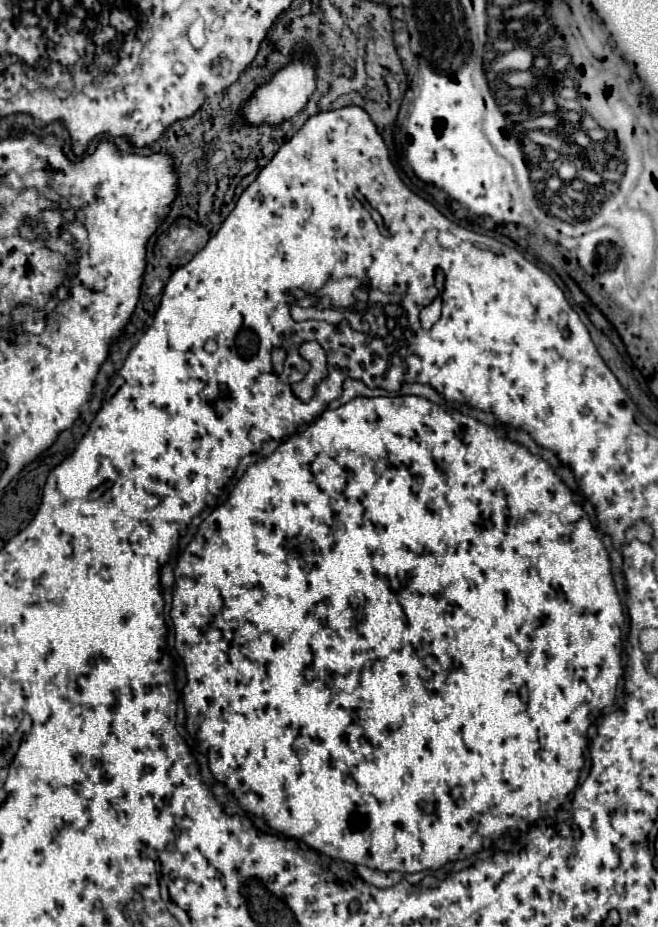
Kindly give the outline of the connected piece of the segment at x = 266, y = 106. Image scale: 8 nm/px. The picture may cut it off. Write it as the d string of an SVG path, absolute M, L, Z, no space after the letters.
M296 58L294 62L290 62L286 68L282 68L278 74L274 74L274 78L270 82L266 82L264 86L260 86L254 94L254 98L246 104L244 108L244 116L250 124L280 124L286 118L292 118L296 112L300 112L308 98L312 96L316 86L316 72L314 72L314 64L310 60L304 58Z

